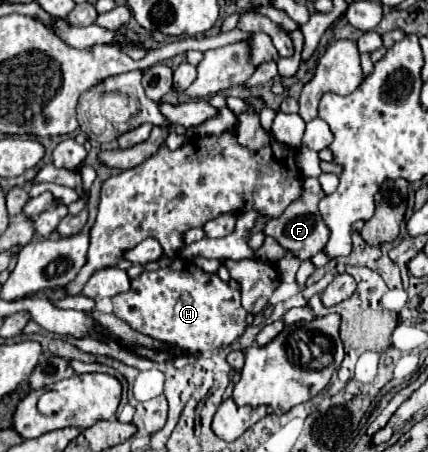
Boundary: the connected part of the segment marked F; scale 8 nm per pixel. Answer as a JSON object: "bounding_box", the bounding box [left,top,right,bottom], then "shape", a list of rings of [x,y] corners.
{"bounding_box":[266,146,330,260],"shape":[[[302,146],[296,154],[296,162],[300,162],[300,170],[304,170],[304,194],[292,202],[284,214],[280,218],[274,218],[266,224],[266,234],[272,236],[284,250],[288,250],[290,254],[294,254],[296,258],[300,260],[308,260],[312,258],[314,254],[318,254],[320,250],[324,250],[326,242],[328,242],[328,234],[330,230],[324,226],[322,218],[320,218],[320,212],[318,212],[318,202],[326,196],[320,182],[318,182],[318,176],[322,174],[320,170],[320,158],[314,150],[308,150],[306,146]]]}

